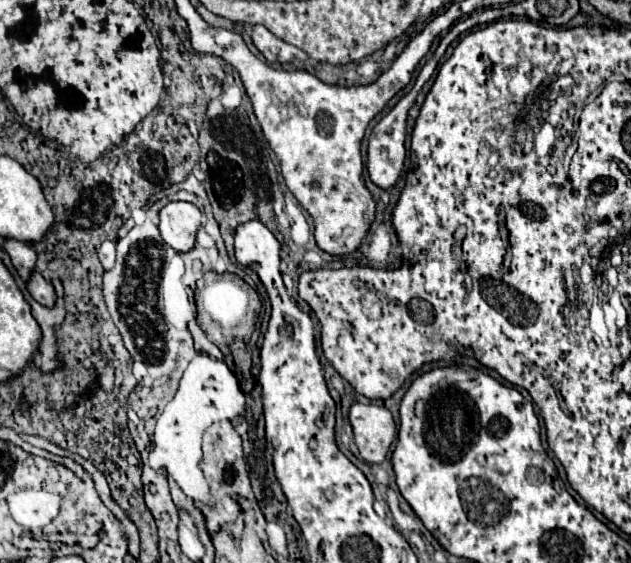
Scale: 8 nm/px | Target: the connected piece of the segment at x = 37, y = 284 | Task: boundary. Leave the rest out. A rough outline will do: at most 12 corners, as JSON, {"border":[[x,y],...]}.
{"border":[[32,274],[28,282],[32,298],[46,308],[56,304],[56,290],[42,278]]}

